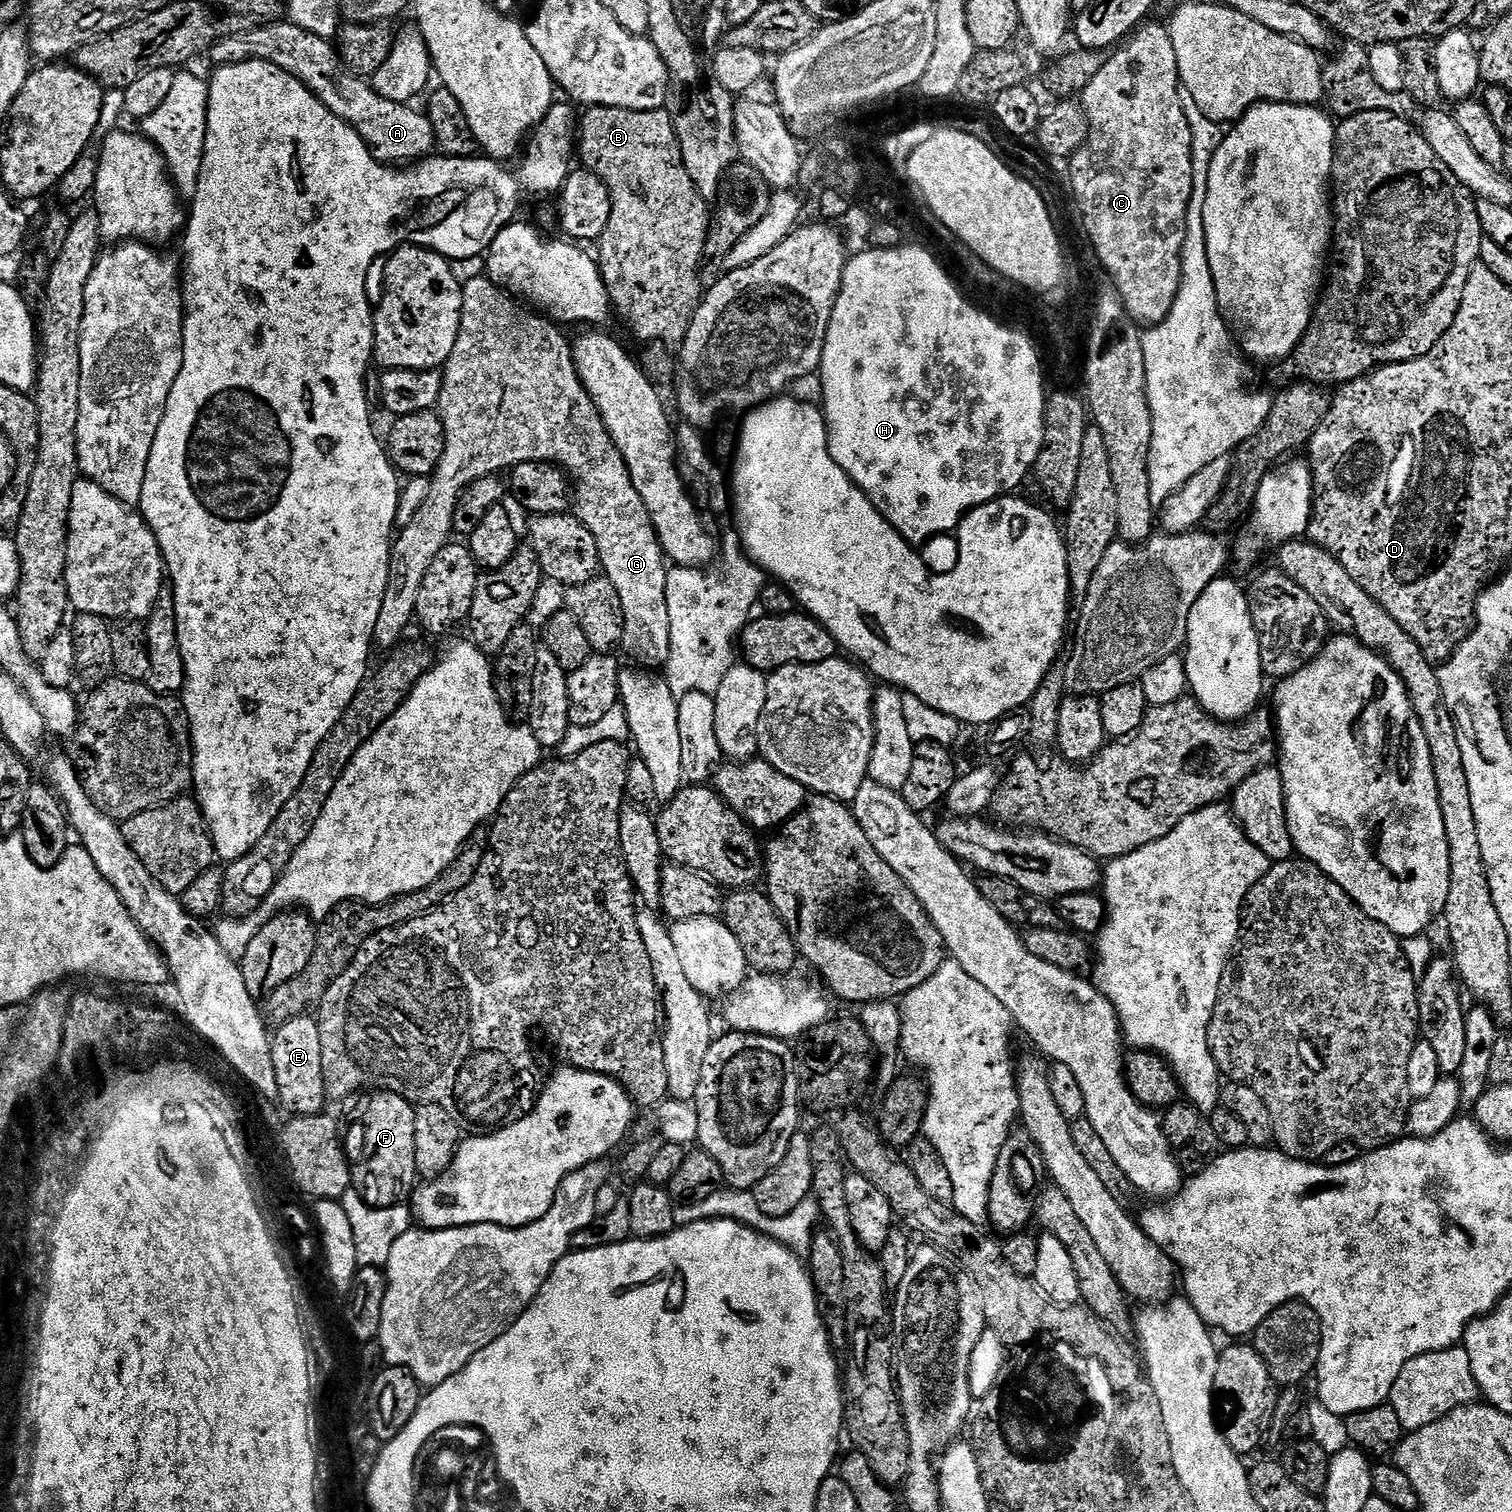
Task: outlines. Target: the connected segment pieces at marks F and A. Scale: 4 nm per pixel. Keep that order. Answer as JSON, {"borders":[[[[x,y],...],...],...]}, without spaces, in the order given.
{"borders":[[[[376,1090],[360,1112],[360,1124],[346,1136],[346,1151],[352,1165],[352,1188],[360,1192],[370,1207],[403,1204],[418,1187],[414,1158],[415,1107],[396,1092]]],[[[287,19],[274,22],[270,26],[262,26],[253,32],[234,34],[230,38],[217,40],[210,49],[211,56],[216,66],[241,64],[247,60],[265,60],[268,64],[278,66],[280,71],[298,78],[298,82],[305,84],[319,98],[322,106],[330,110],[330,114],[338,114],[338,118],[347,122],[368,143],[368,147],[372,149],[372,157],[382,164],[400,166],[405,162],[416,162],[433,151],[434,134],[428,117],[423,111],[415,112],[408,104],[399,104],[390,98],[379,96],[365,77],[356,76],[344,68],[344,63],[337,55],[332,40],[324,40],[318,34],[310,34],[310,30],[302,30],[302,26],[291,23]]]]}

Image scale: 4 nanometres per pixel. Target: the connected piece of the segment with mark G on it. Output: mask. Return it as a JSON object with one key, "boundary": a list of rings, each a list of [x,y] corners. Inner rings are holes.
{"boundary":[[[480,274],[480,276],[474,277],[473,280],[465,279],[463,281],[462,318],[460,319],[460,329],[458,330],[458,342],[454,342],[454,350],[442,369],[444,381],[442,382],[438,405],[440,421],[444,427],[444,453],[430,477],[432,485],[429,486],[428,493],[424,496],[424,501],[417,506],[416,513],[405,522],[404,529],[402,529],[402,524],[399,531],[395,533],[392,542],[392,553],[390,554],[390,570],[388,571],[388,581],[386,582],[386,594],[382,598],[382,608],[378,610],[378,622],[374,626],[374,634],[372,635],[377,649],[395,649],[403,641],[400,639],[403,638],[404,631],[408,628],[408,623],[413,623],[416,614],[416,603],[418,602],[418,590],[422,588],[422,578],[426,578],[426,570],[430,570],[430,566],[434,564],[434,558],[438,558],[440,551],[450,542],[451,536],[448,535],[453,535],[454,532],[452,522],[456,502],[465,488],[483,476],[494,476],[503,473],[503,468],[511,470],[522,462],[546,460],[549,464],[559,466],[566,473],[567,479],[570,481],[570,492],[574,497],[574,515],[576,519],[582,522],[582,526],[586,526],[586,530],[590,530],[590,534],[594,534],[594,542],[598,542],[598,554],[600,555],[600,566],[603,575],[607,576],[610,582],[614,582],[614,590],[618,590],[618,599],[622,602],[622,618],[624,619],[623,651],[628,651],[628,656],[632,659],[629,661],[635,662],[641,668],[656,670],[667,662],[670,654],[670,610],[666,610],[666,578],[668,577],[666,557],[664,551],[660,548],[660,540],[656,536],[650,514],[646,510],[646,502],[642,502],[642,494],[638,494],[638,490],[634,490],[630,470],[626,466],[622,454],[614,446],[614,442],[610,438],[610,434],[590,398],[590,394],[582,386],[582,382],[578,378],[572,358],[572,344],[559,331],[563,332],[553,321],[537,314],[535,311],[529,310],[527,307],[521,306],[495,280],[489,280],[487,275]]]}

